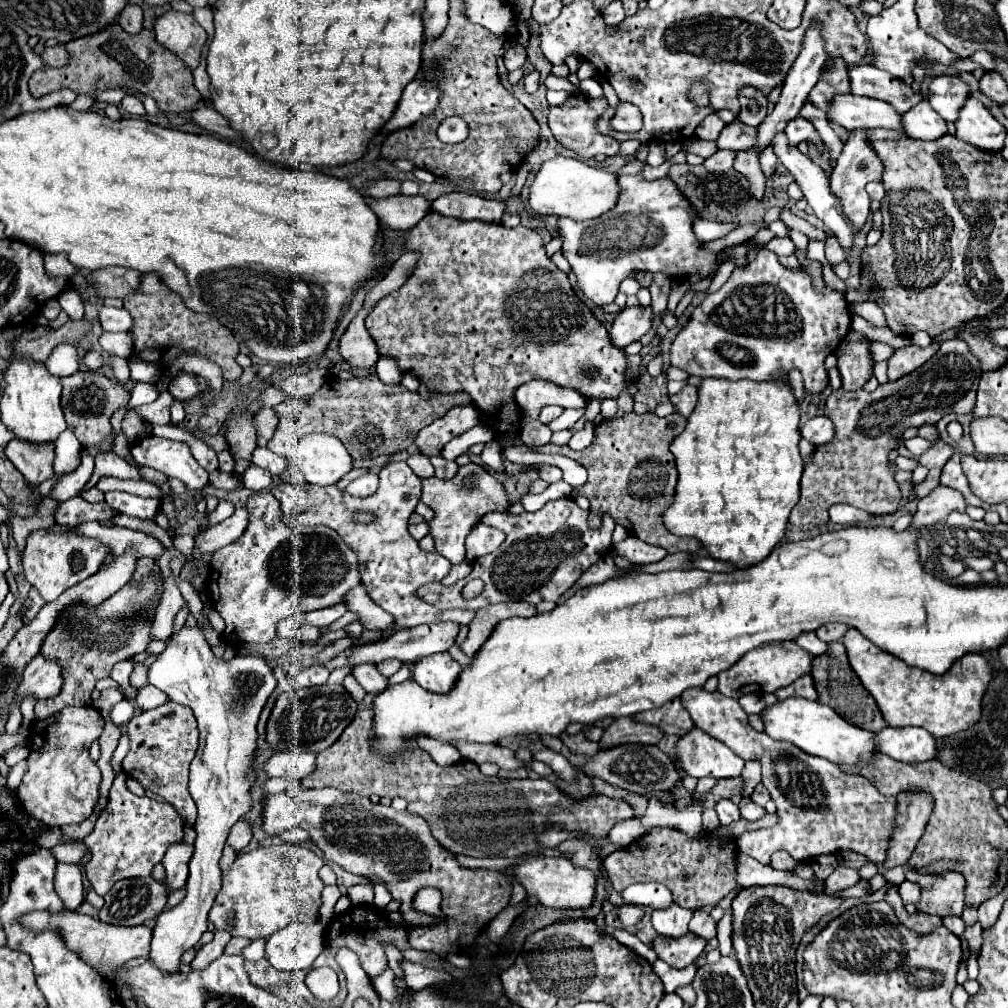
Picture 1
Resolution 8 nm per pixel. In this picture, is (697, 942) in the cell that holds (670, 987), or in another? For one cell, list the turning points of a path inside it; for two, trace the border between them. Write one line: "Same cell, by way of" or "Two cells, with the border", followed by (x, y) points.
Two cells, with the border (659, 960), (666, 962), (671, 966), (674, 966), (676, 969), (688, 968), (692, 967), (692, 965), (695, 965)

